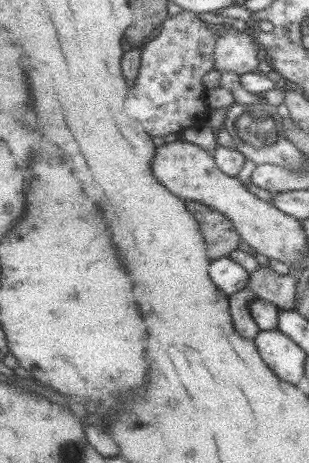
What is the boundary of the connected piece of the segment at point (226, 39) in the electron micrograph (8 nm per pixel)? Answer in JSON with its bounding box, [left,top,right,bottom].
[213,25,259,74]

